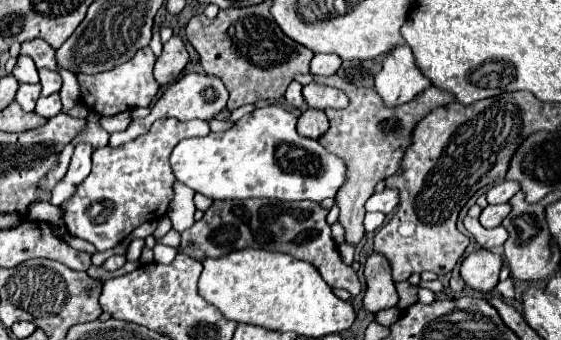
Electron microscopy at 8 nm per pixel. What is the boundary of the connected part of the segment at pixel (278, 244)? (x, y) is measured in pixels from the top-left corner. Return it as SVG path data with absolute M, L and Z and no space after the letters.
M243 199L243 201L213 201L213 205L205 211L203 219L195 221L195 225L181 233L179 253L203 261L217 259L235 249L267 249L287 253L295 259L307 261L317 267L327 285L347 289L353 297L361 291L359 279L355 271L341 261L337 243L331 237L331 229L327 225L327 209L319 203L303 201L303 203L283 203L275 199Z

